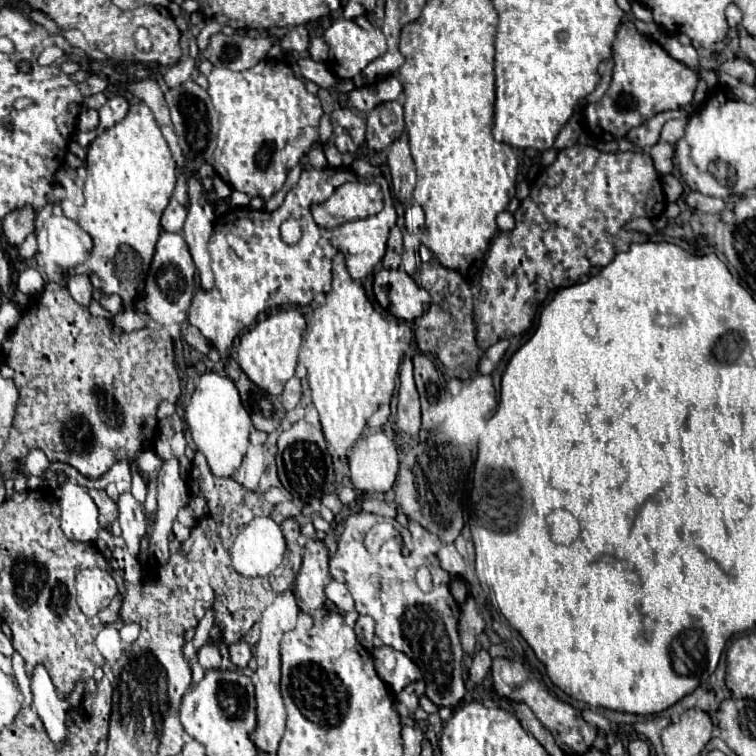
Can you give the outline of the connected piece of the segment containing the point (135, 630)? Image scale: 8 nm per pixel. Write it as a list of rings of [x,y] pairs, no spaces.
[[[125,623],[125,625],[119,629],[119,633],[121,633],[121,639],[123,639],[127,645],[131,645],[131,643],[139,637],[139,625],[137,625],[137,623]]]

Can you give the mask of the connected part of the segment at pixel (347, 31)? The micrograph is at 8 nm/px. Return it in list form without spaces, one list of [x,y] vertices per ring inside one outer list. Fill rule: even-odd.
[[[363,15],[355,17],[355,19],[339,19],[339,21],[335,21],[323,33],[323,39],[329,45],[329,63],[333,65],[333,73],[339,79],[351,79],[351,77],[359,75],[373,59],[387,53],[385,35],[381,33],[379,27],[373,27]]]

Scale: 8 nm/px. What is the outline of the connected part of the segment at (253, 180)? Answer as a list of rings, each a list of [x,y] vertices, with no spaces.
[[[259,61],[255,67],[247,71],[231,71],[231,69],[213,69],[209,79],[209,95],[213,99],[215,109],[219,111],[219,141],[213,155],[213,167],[217,175],[231,185],[235,191],[243,191],[249,197],[261,197],[267,201],[273,193],[277,193],[287,173],[303,161],[309,147],[319,141],[319,121],[323,115],[321,103],[317,95],[311,95],[305,89],[305,83],[293,75],[289,63],[283,61]]]

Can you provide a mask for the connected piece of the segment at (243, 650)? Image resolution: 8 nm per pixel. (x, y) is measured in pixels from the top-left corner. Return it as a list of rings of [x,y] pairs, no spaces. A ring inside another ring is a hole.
[[[235,641],[229,645],[229,659],[237,667],[247,667],[247,661],[251,659],[251,647],[245,641]]]

